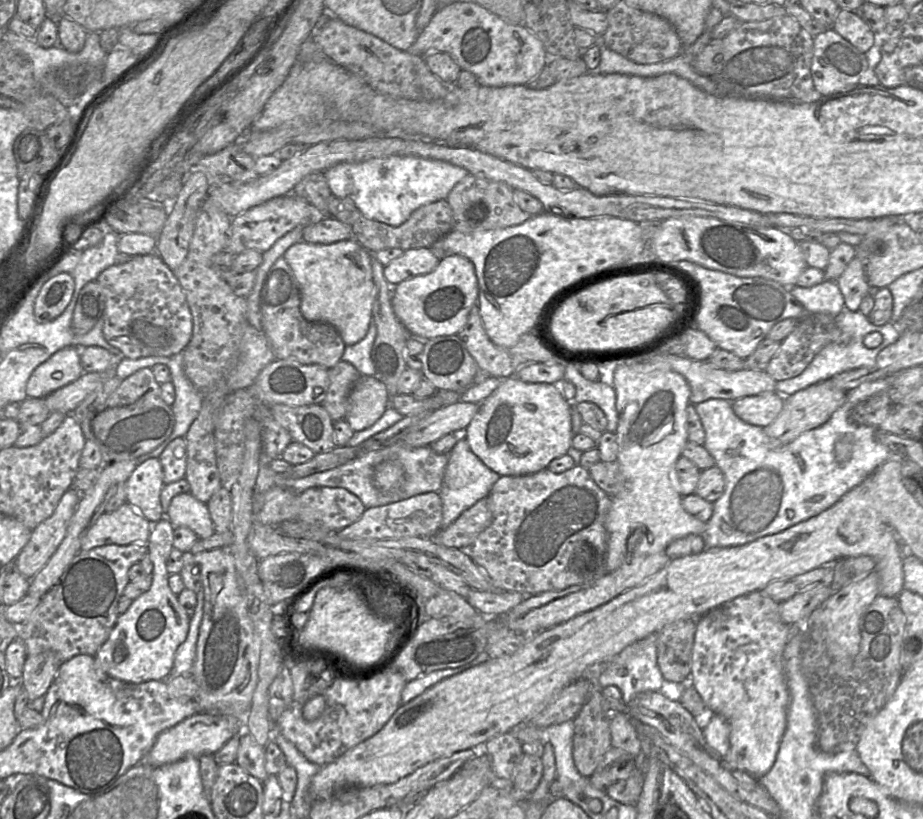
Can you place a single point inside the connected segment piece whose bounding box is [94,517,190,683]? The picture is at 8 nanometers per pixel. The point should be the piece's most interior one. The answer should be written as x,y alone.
141,647

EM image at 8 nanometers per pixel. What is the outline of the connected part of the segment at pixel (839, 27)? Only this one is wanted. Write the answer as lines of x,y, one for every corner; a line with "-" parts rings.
840,9
832,29
864,54
874,45
875,33
854,11

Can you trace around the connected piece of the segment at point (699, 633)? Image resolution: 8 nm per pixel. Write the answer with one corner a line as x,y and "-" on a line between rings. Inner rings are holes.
753,591
749,594
739,596
697,618
691,658
690,683
699,694
706,708
713,715
723,717
730,726
730,747
728,753
720,759
722,766
730,770
739,770
748,773
760,781
760,783
761,778
769,772
775,762
779,745
786,729
789,691
783,672
783,651
791,637
791,626
799,625
787,625
784,623
780,615
780,603
774,601
762,591

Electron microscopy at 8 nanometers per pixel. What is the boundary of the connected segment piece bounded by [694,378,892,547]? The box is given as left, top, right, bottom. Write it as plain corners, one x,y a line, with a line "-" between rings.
880,378
873,381
863,382
859,386
849,390
846,392
846,400
842,406
840,406
825,422
823,425
805,431
800,434
796,439
791,441
790,443
778,447
778,448
770,448
769,440
760,426
755,426
748,424
741,420
733,411
732,402
725,399
711,398
706,401
703,401
695,405
695,410
700,418
702,426
705,431
705,442
703,446
706,450
713,456
715,460
715,465
718,466
724,474
725,478
725,490
722,496
714,502
713,504
713,514
712,517
707,522
707,527
705,532
702,534
702,537
705,541
706,547
731,547
731,546
740,546
752,542
758,538
777,534
786,530
787,528
794,526
802,521
805,521
811,517
814,517
824,510
828,509
832,505
834,505
837,501
839,501
844,494
848,491
862,483
867,477
869,477
880,465
882,465
885,461
891,458
892,452
890,449
888,450
878,450
878,452
874,452
877,449
884,449
884,445
879,443
875,434
877,430
874,427
855,424
850,421
850,411
862,400
869,398
870,396
877,394
883,390
888,390
891,385
890,378

